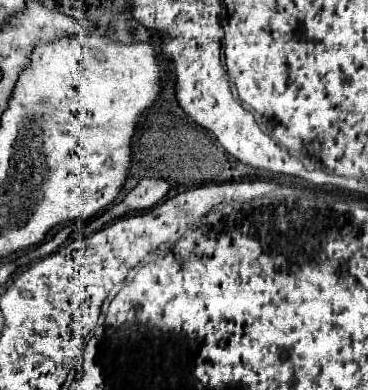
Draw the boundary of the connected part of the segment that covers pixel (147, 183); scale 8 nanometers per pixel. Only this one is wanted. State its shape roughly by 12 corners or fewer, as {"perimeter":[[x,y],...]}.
{"perimeter":[[144,178],[110,206],[102,222],[148,210],[170,190],[162,178]]}

